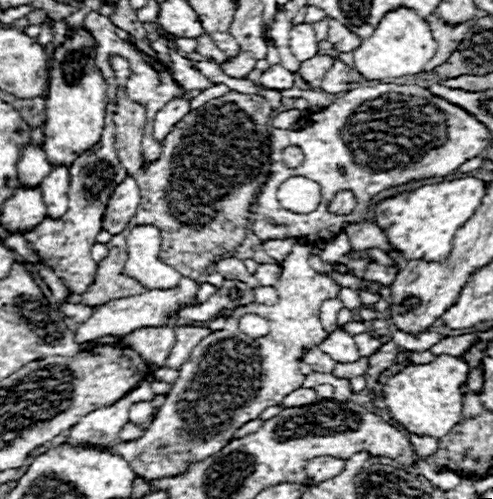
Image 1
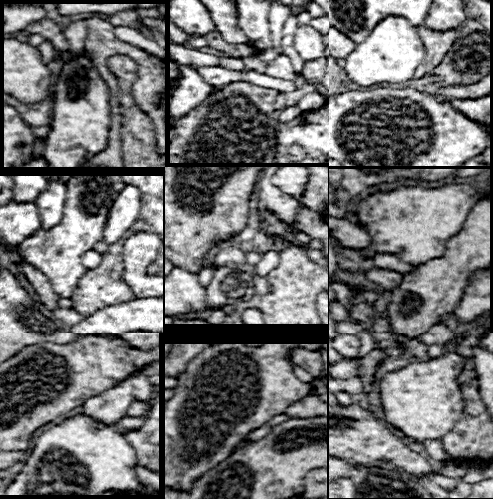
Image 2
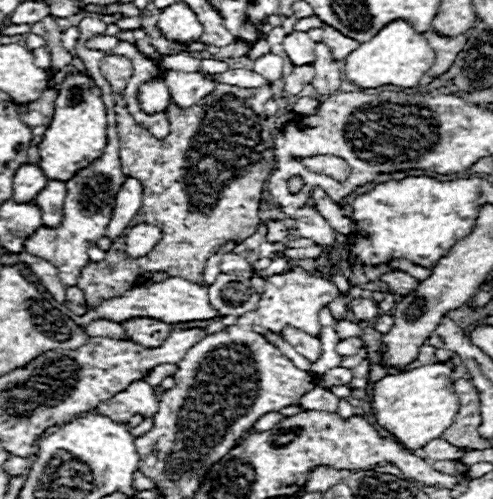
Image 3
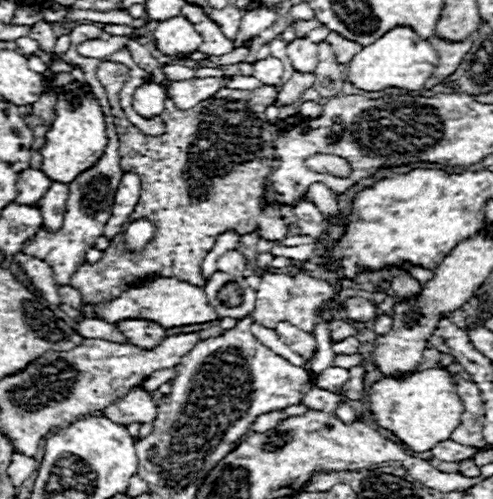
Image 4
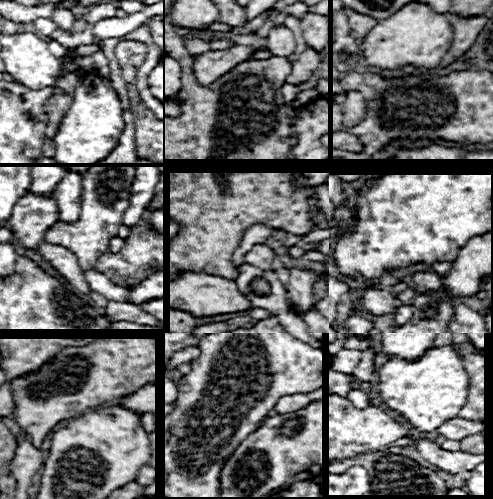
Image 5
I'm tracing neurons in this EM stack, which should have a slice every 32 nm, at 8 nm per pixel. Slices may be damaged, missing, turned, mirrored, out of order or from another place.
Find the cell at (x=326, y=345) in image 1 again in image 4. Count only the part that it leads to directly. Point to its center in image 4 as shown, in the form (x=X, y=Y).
(x=352, y=345)

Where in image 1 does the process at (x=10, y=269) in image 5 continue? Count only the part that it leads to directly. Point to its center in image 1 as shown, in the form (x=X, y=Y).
(x=0, y=262)

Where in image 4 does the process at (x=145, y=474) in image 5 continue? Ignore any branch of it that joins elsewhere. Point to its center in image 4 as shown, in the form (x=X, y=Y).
(x=137, y=486)

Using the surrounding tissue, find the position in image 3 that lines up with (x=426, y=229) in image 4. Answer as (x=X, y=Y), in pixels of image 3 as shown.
(x=421, y=232)

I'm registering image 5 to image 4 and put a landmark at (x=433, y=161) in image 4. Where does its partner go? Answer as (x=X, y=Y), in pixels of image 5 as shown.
(x=447, y=141)

